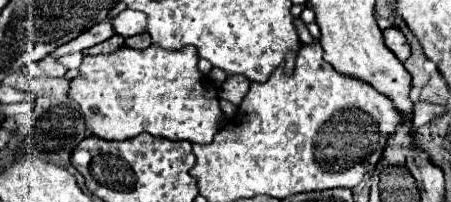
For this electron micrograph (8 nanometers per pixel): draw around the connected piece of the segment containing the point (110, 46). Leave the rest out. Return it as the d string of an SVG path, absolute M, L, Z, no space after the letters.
M114 34L110 39L95 45L94 47L90 47L90 49L86 49L82 53L84 56L111 53L124 46L125 40L126 38L121 35Z

